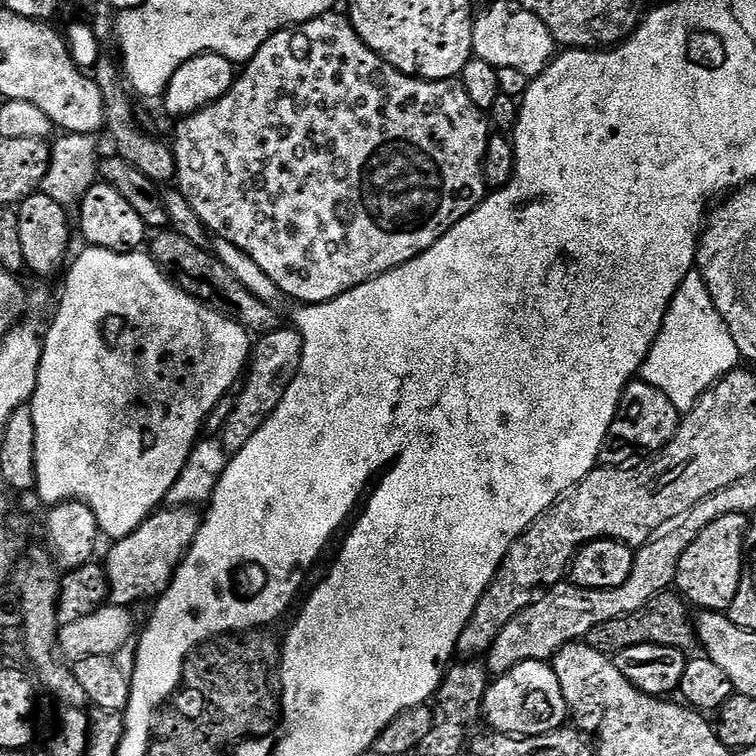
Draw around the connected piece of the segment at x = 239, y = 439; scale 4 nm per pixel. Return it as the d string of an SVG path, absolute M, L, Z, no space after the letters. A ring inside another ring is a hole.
M281 326L273 332L265 332L255 341L250 353L250 363L246 369L246 375L242 380L242 387L235 397L236 405L229 421L226 422L222 433L224 449L230 454L235 454L258 434L258 430L278 410L278 402L282 402L282 394L290 386L290 382L298 374L302 362L302 350L304 339L295 327ZM244 384L244 389L243 388Z

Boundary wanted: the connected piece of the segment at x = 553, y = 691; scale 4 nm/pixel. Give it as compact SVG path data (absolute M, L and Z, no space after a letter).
M531 660L514 666L502 676L497 676L485 690L483 719L494 732L505 732L511 736L537 736L565 727L569 719L566 698L562 698L562 686L558 686L558 674L554 674L551 663Z

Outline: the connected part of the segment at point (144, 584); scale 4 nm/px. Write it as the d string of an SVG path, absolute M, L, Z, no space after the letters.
M164 506L144 520L142 526L138 526L138 530L126 534L126 538L115 541L111 545L112 549L108 552L108 560L106 559L111 603L117 608L131 609L132 604L138 603L139 600L144 600L147 596L156 598L159 597L161 592L165 592L170 586L178 566L184 560L184 555L188 553L194 538L198 534L201 519L201 513L195 507Z

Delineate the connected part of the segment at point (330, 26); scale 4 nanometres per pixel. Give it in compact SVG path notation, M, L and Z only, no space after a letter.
M340 10L327 12L321 16L314 17L313 20L307 20L305 24L289 26L280 32L275 32L261 46L258 54L254 54L254 58L243 65L242 71L237 75L236 81L232 84L232 89L222 99L215 100L210 107L203 108L192 116L183 117L177 124L180 125L176 128L174 151L176 167L178 169L178 187L180 193L186 198L186 202L190 202L190 206L194 206L194 214L198 214L198 218L202 218L202 222L208 227L208 231L213 237L225 240L226 242L234 242L234 246L238 246L243 252L250 254L252 261L258 266L262 266L262 270L266 270L270 282L274 282L274 286L278 286L285 297L289 296L292 300L300 300L296 302L304 306L324 304L327 300L333 300L350 290L354 290L358 286L362 286L366 281L372 280L376 276L386 274L390 270L394 270L398 266L418 258L426 250L430 250L430 246L434 246L434 242L441 240L454 225L462 222L462 218L466 218L471 214L483 202L486 195L484 155L487 154L490 124L486 119L485 113L481 112L478 106L474 106L474 102L470 102L470 94L466 94L466 90L456 80L421 80L414 76L402 74L394 66L387 64L381 56L374 54L374 50L370 50L370 46L366 46L366 42L362 42L362 38L354 30L351 20Z

